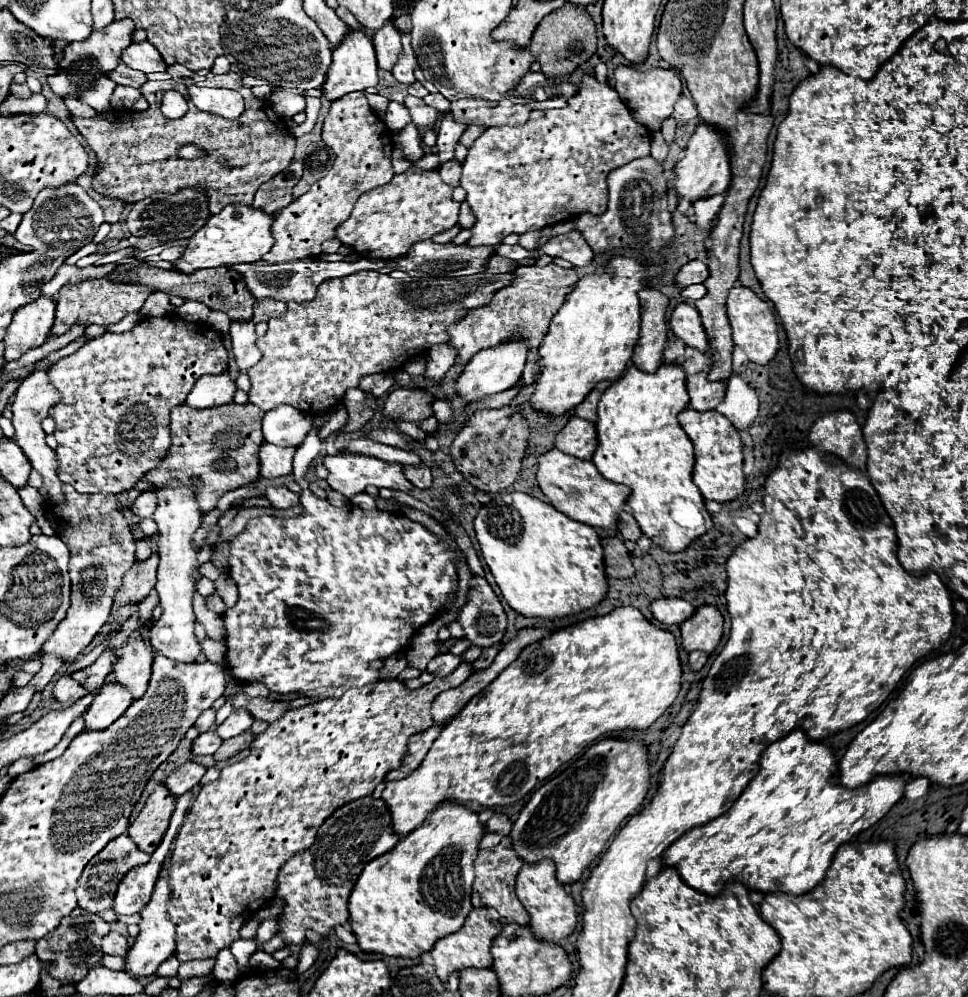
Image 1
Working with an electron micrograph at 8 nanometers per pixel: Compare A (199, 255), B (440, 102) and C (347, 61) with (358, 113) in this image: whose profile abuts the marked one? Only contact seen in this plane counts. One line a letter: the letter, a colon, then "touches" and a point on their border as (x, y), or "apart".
A: touches (272, 236)
B: apart
C: touches (348, 93)

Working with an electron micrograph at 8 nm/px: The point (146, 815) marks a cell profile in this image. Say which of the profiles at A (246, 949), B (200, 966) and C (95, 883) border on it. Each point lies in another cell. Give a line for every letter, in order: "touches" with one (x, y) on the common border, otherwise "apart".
A: apart
B: apart
C: touches (136, 844)

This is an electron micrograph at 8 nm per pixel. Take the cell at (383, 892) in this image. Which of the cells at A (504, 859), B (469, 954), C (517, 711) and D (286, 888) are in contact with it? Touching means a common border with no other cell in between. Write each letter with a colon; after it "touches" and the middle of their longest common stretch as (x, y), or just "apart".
A: touches (474, 870)
B: touches (453, 932)
C: touches (432, 813)
D: touches (360, 875)

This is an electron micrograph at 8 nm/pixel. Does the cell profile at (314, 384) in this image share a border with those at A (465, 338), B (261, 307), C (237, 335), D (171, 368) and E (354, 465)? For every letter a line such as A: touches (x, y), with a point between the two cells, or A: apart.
A: touches (479, 306)
B: touches (279, 315)
C: touches (260, 350)
D: apart
E: apart

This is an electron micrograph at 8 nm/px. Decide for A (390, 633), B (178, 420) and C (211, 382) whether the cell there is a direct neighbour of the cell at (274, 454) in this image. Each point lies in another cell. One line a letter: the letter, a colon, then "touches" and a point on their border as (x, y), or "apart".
A: touches (292, 462)
B: touches (259, 460)
C: apart

